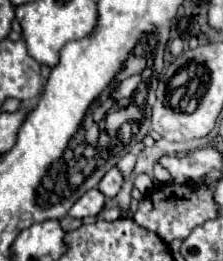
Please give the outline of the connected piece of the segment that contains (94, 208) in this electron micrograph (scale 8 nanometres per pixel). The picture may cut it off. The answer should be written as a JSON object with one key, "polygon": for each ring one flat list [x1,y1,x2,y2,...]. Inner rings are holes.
{"polygon":[[93,188,89,192,85,192,75,204,73,208,69,210,69,216,71,218,87,218,87,216,97,216,101,210,103,210,103,204,105,204,105,196]]}

